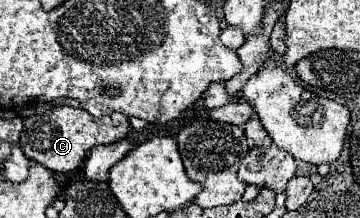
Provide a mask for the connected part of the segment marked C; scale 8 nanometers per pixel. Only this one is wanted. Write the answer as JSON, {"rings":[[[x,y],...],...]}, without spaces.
{"rings":[[[56,107],[46,115],[34,115],[24,119],[24,131],[20,135],[20,147],[24,155],[32,161],[38,161],[54,173],[74,171],[82,165],[88,151],[96,145],[108,145],[120,141],[128,135],[128,119],[122,113],[112,113],[102,119],[90,117],[88,111],[76,107]]]}

